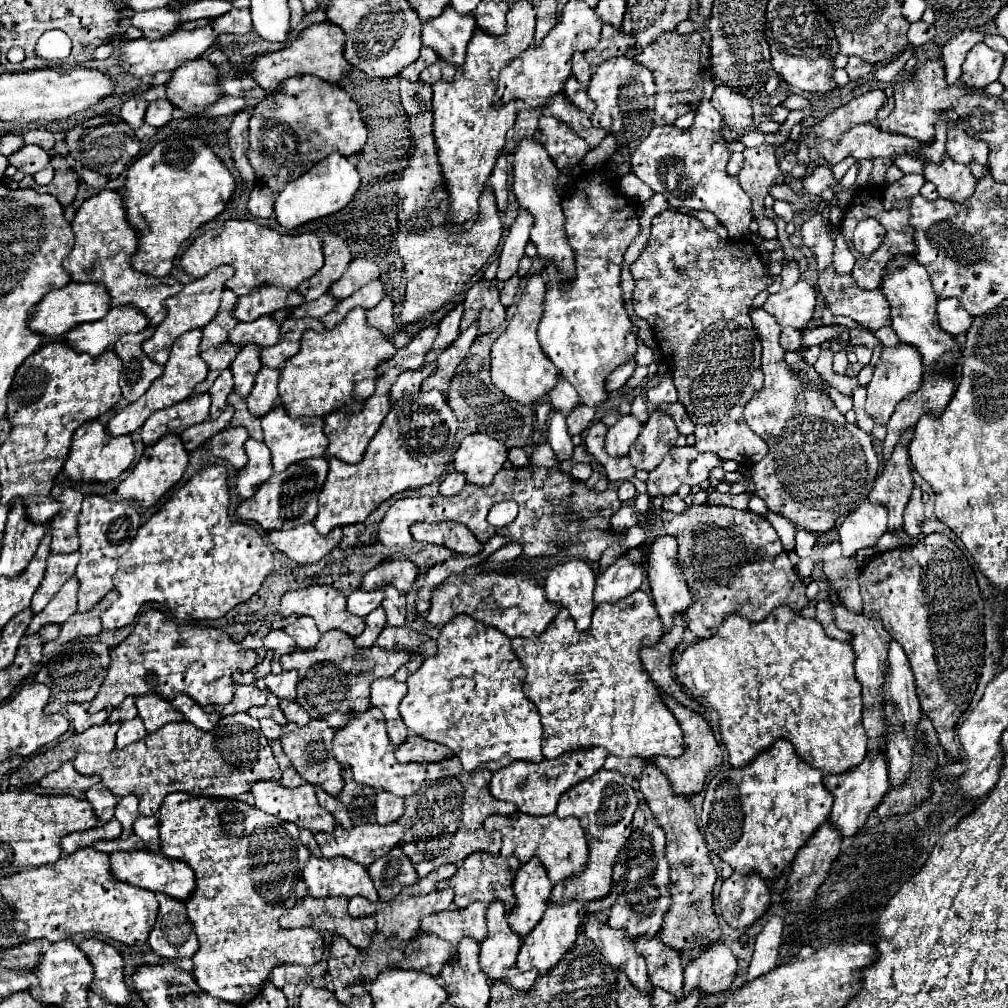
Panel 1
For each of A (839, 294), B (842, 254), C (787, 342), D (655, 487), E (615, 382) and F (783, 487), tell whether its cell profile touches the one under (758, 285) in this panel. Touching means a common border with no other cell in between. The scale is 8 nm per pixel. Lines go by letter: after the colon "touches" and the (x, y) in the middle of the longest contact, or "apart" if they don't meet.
A: apart
B: apart
C: apart
D: touches (708, 451)
E: apart
F: touches (756, 393)

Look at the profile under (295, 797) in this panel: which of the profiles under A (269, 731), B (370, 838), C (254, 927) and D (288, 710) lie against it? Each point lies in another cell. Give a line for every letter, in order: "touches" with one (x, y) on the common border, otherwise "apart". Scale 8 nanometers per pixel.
A: apart
B: touches (326, 832)
C: touches (277, 817)
D: apart

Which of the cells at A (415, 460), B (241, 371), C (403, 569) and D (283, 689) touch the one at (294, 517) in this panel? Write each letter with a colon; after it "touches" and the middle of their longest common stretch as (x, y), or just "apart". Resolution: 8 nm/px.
A: touches (320, 489)
B: apart
C: apart
D: apart

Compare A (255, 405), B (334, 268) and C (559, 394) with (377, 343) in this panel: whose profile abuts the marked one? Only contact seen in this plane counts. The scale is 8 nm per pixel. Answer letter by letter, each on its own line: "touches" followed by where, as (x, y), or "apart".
A: touches (277, 383)
B: apart
C: apart

